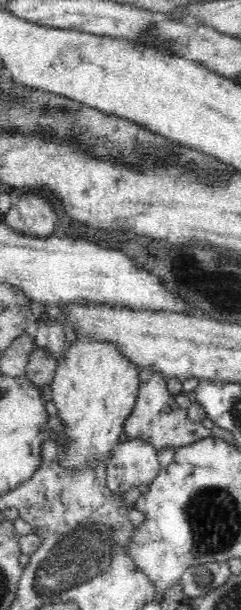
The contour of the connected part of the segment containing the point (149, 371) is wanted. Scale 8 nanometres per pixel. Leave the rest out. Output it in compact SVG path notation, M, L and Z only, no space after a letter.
M140 367L139 380L140 386L136 403L126 416L122 428L122 432L129 436L129 439L145 440L153 444L159 452L164 449L175 451L213 436L213 430L205 428L202 423L189 419L188 408L179 406L176 395L172 395L167 387L167 378L163 373L151 367Z

